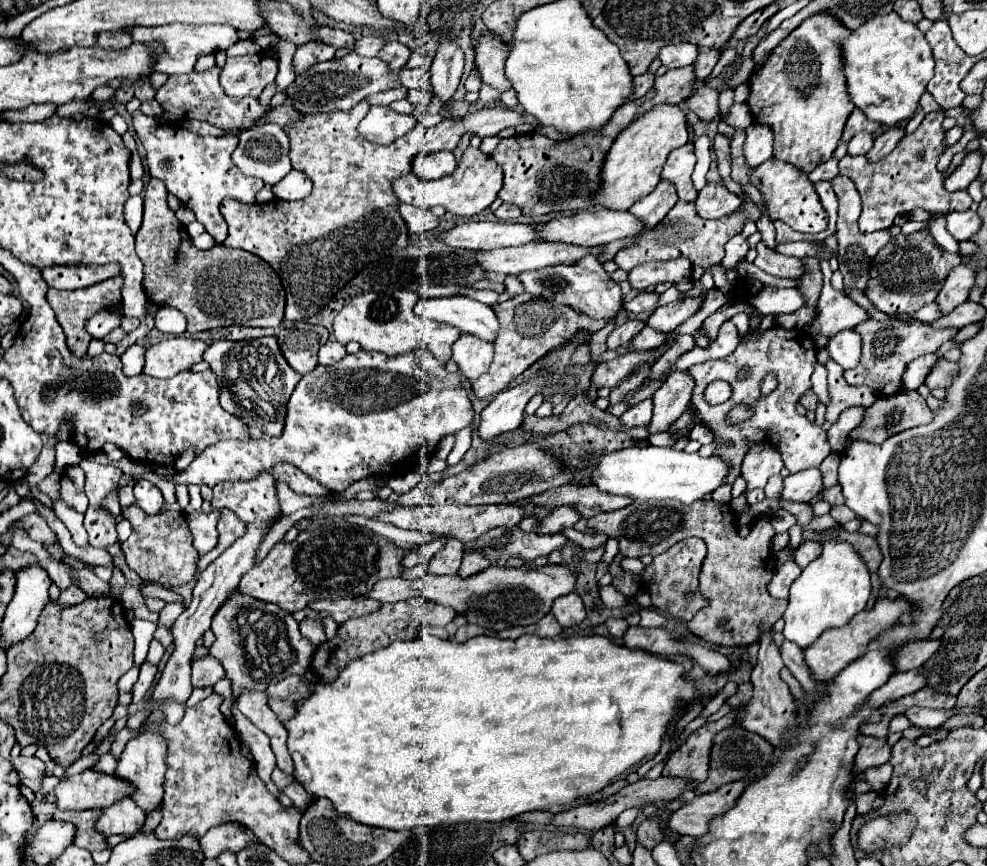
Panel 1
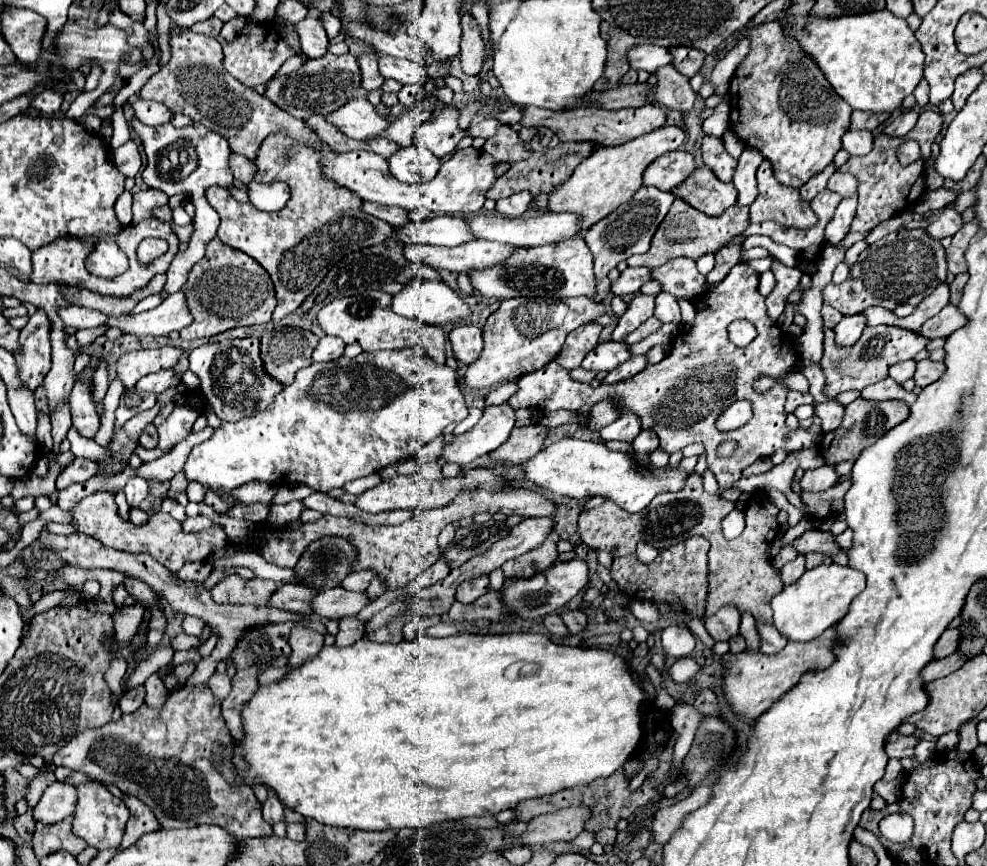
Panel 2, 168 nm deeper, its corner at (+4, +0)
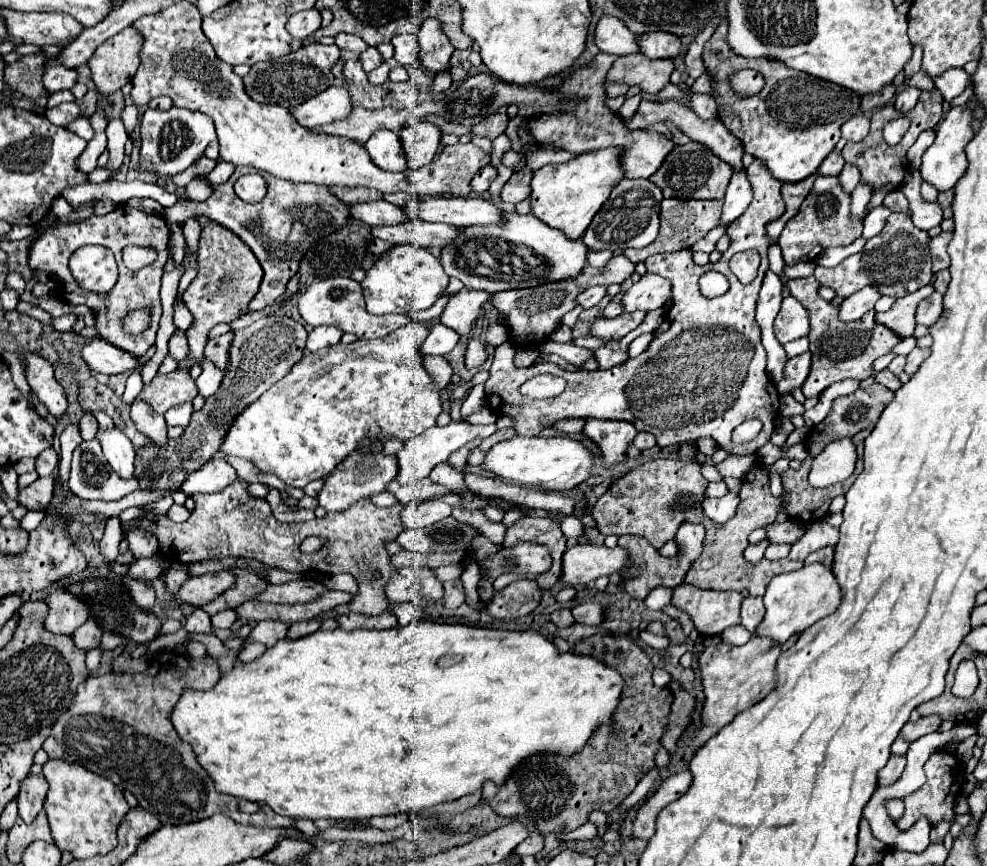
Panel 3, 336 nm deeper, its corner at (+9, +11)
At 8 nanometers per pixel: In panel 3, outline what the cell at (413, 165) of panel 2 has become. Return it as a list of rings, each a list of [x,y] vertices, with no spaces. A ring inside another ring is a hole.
[[[388,129],[376,131],[364,143],[364,147],[380,169],[384,171],[406,171],[408,169],[404,147],[400,143],[400,137],[394,131],[388,131]]]

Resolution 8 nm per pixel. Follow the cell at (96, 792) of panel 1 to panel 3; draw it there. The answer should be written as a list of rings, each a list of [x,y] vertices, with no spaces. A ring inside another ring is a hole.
[[[28,775],[28,779],[24,779],[18,793],[18,815],[24,819],[24,823],[32,823],[44,809],[46,793],[48,781],[44,779],[44,775]]]

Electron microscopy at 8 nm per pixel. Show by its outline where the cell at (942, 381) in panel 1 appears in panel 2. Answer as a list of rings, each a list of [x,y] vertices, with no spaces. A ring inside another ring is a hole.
[[[921,360],[917,362],[917,370],[915,370],[915,384],[919,388],[925,388],[929,384],[933,384],[937,378],[941,378],[945,372],[945,364],[943,362],[933,362],[933,360]]]

